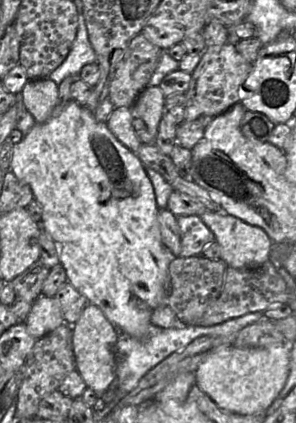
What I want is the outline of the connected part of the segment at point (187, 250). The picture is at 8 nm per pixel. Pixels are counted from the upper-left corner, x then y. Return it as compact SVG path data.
M198 215L177 216L177 223L181 232L181 249L175 257L201 255L204 247L215 240L213 232Z

